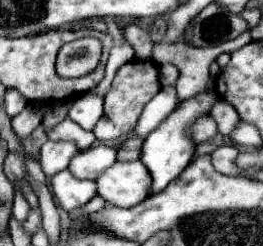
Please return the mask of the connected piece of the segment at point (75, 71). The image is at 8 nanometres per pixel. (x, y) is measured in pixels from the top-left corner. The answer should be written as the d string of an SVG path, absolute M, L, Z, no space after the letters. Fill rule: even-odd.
M79 39L61 47L57 55L57 73L61 77L83 77L91 73L101 59L99 39Z

